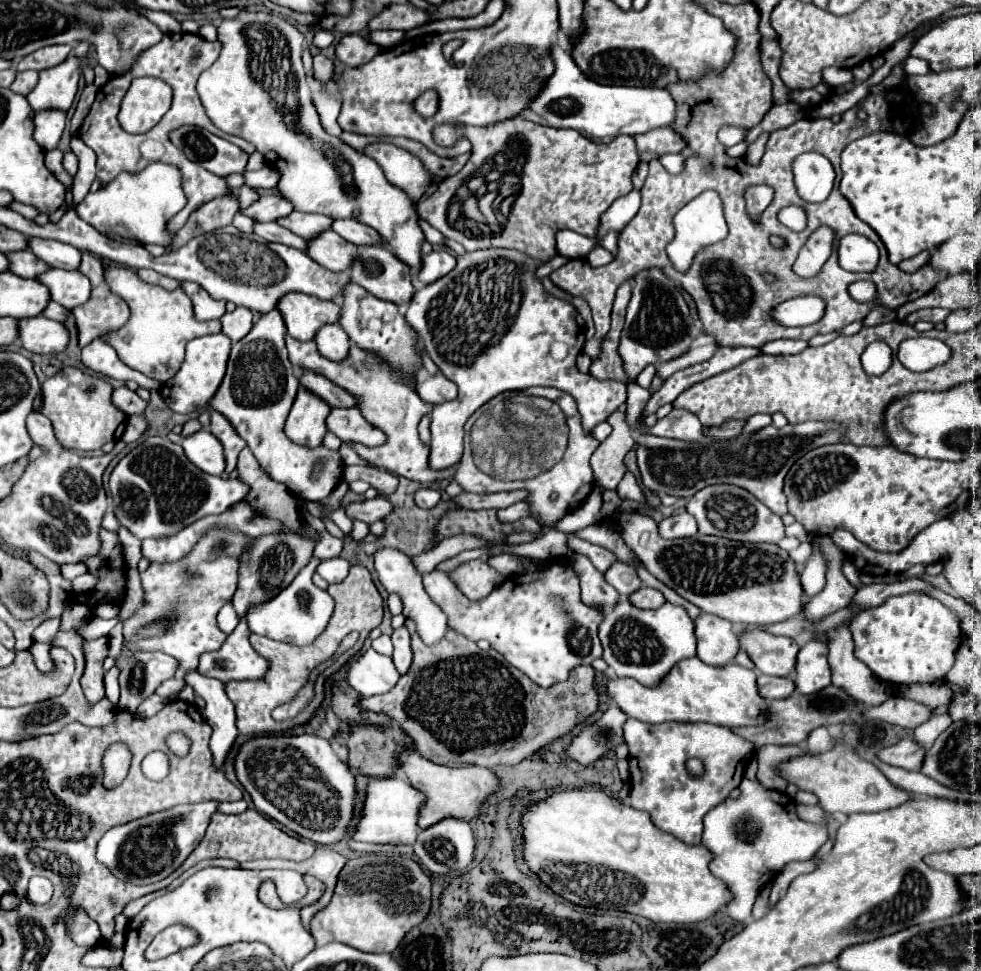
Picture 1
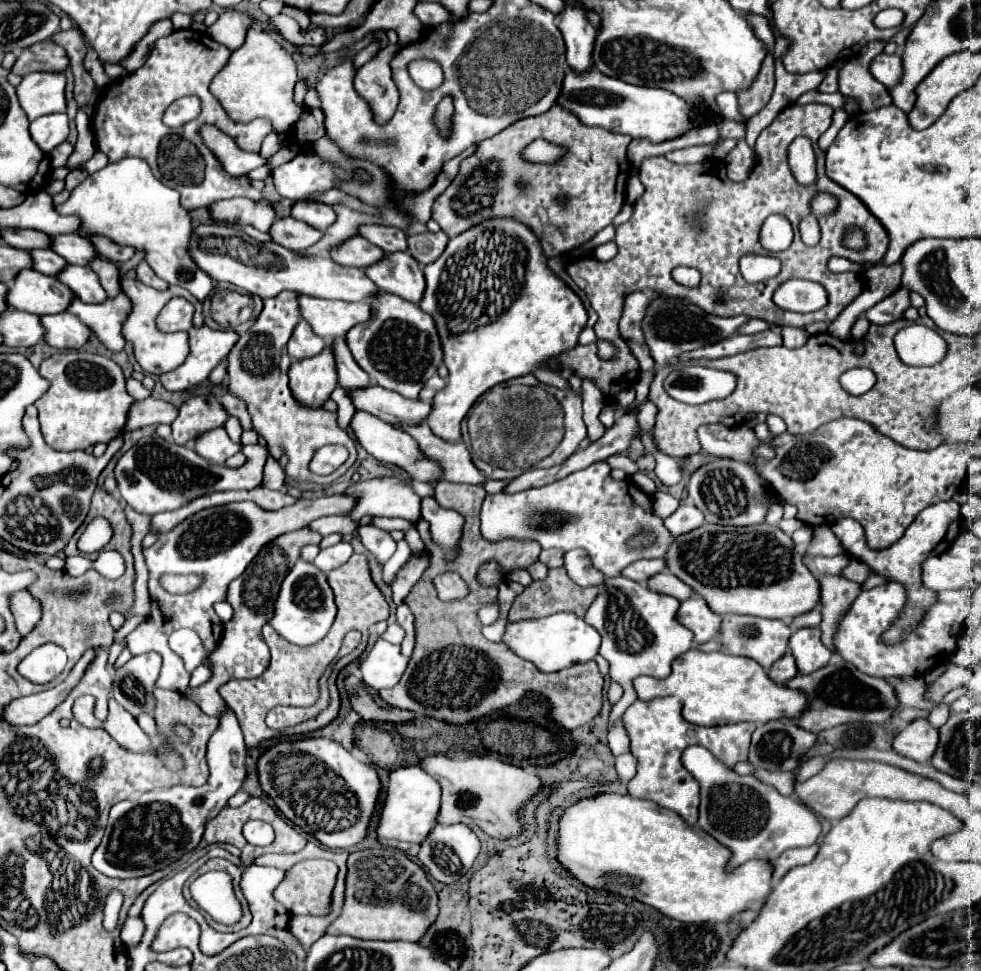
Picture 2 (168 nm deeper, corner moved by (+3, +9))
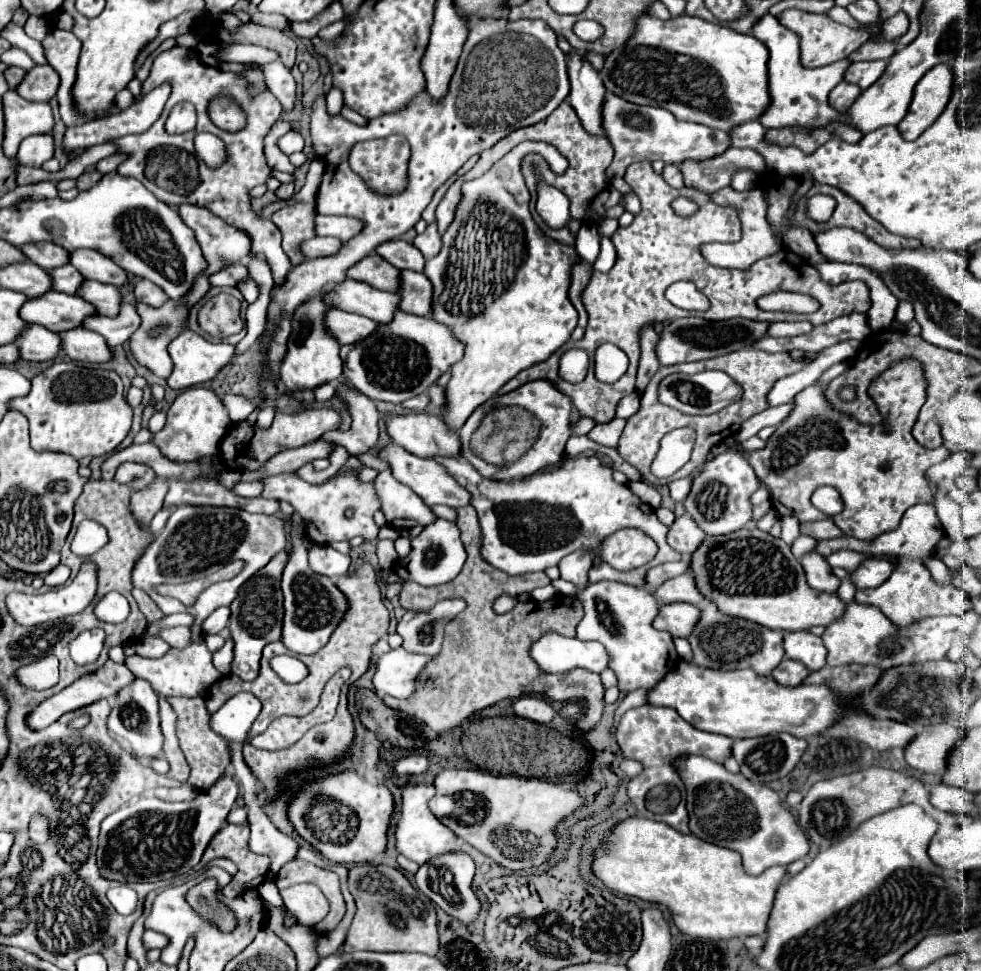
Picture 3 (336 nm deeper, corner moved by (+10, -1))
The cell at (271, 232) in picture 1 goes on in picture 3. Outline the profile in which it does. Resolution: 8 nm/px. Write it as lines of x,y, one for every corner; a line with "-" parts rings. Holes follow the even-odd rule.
314,236
306,242
302,242
302,246
298,246
300,254
306,256
306,258
318,258
318,256
330,256
330,254
336,254
340,250
342,242
338,238
320,238
320,236

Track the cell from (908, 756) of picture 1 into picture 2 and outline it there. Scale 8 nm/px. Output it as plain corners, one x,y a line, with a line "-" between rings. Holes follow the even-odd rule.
917,718
909,722
907,730
895,736
893,750
921,764
929,764
935,754
937,742
939,742
939,730
933,728
927,718

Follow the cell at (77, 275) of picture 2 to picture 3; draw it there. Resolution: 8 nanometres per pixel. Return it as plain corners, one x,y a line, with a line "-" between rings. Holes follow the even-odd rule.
84,280
76,292
82,300
90,302
98,314
102,316
116,316
120,310
120,294
116,286
108,286
94,280

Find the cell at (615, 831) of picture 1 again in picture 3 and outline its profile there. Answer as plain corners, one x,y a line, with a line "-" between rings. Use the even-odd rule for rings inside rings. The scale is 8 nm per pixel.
628,816
608,830
608,834
592,852
590,870
608,890
620,896
632,896
650,904
664,906
670,912
672,924
682,934
708,940
764,934
774,894
778,884
786,878
786,868
782,866
768,868
760,876
748,876
742,870
742,860
734,850
708,844
694,834
682,834
664,822
648,820
642,816

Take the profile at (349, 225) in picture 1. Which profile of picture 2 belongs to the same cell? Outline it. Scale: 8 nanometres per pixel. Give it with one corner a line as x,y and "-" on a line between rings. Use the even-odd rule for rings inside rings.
361,226
361,236
365,236
371,244
383,248
387,254
407,250
407,234
403,230
399,230
399,228

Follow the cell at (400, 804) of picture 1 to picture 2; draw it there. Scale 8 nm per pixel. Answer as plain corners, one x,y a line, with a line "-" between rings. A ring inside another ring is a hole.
419,766
397,768
389,776
389,794
385,800
385,808
381,812
381,822
379,822
377,834
381,838
421,844
437,822
439,804
441,804
441,786
437,780
433,780
433,776
429,776

